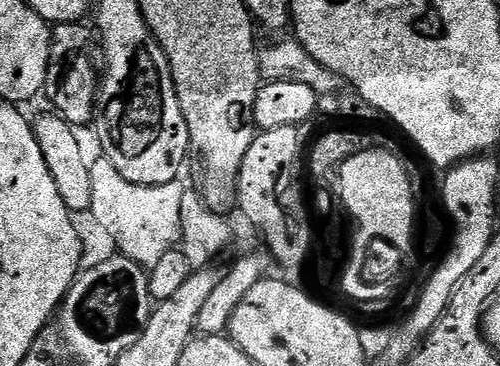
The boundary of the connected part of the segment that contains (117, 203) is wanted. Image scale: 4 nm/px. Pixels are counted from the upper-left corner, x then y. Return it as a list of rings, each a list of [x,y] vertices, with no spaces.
[[[101,158],[90,167],[90,177],[93,186],[93,201],[91,202],[90,216],[111,237],[119,247],[118,252],[127,259],[141,264],[144,269],[153,268],[161,261],[165,253],[174,250],[182,240],[181,209],[186,202],[187,185],[184,180],[178,179],[163,186],[137,186],[136,183],[125,180],[125,177],[114,169],[107,158]]]

